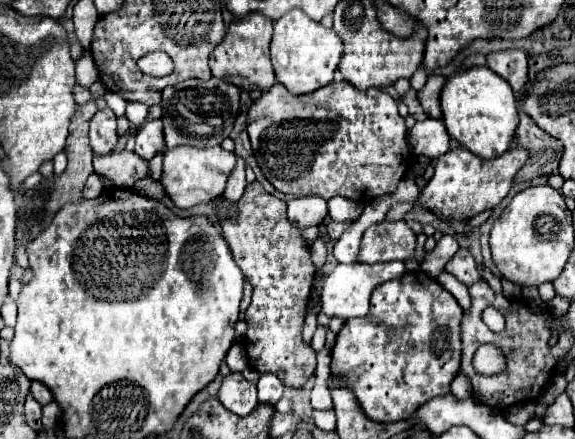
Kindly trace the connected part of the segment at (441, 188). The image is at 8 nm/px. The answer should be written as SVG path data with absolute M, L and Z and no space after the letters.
M514 146L512 150L504 152L494 160L482 160L468 152L466 148L450 150L436 160L434 164L436 172L432 180L428 182L428 186L422 188L418 196L420 206L434 212L438 218L446 220L456 234L470 234L472 226L468 226L468 220L502 202L502 198L510 192L512 178L524 166L528 154L530 154L528 150Z

